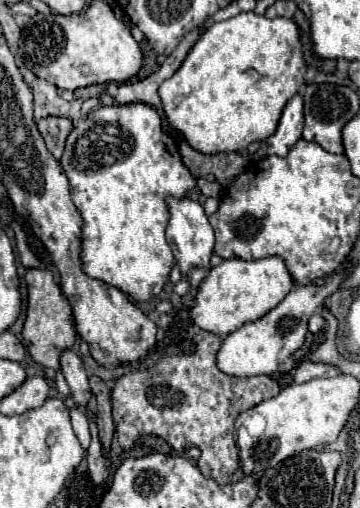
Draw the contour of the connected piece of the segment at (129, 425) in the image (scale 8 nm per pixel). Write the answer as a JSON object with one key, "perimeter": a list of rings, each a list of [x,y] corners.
{"perimeter":[[[199,330],[195,344],[197,350],[193,354],[163,356],[151,368],[117,378],[111,392],[117,438],[123,450],[133,448],[140,436],[147,435],[163,438],[177,452],[185,452],[187,446],[195,444],[201,450],[197,466],[203,476],[219,484],[231,484],[239,470],[239,450],[233,438],[235,418],[265,400],[265,386],[267,398],[279,394],[281,388],[269,376],[237,378],[223,374],[217,368],[217,350],[221,346],[217,334]]]}

